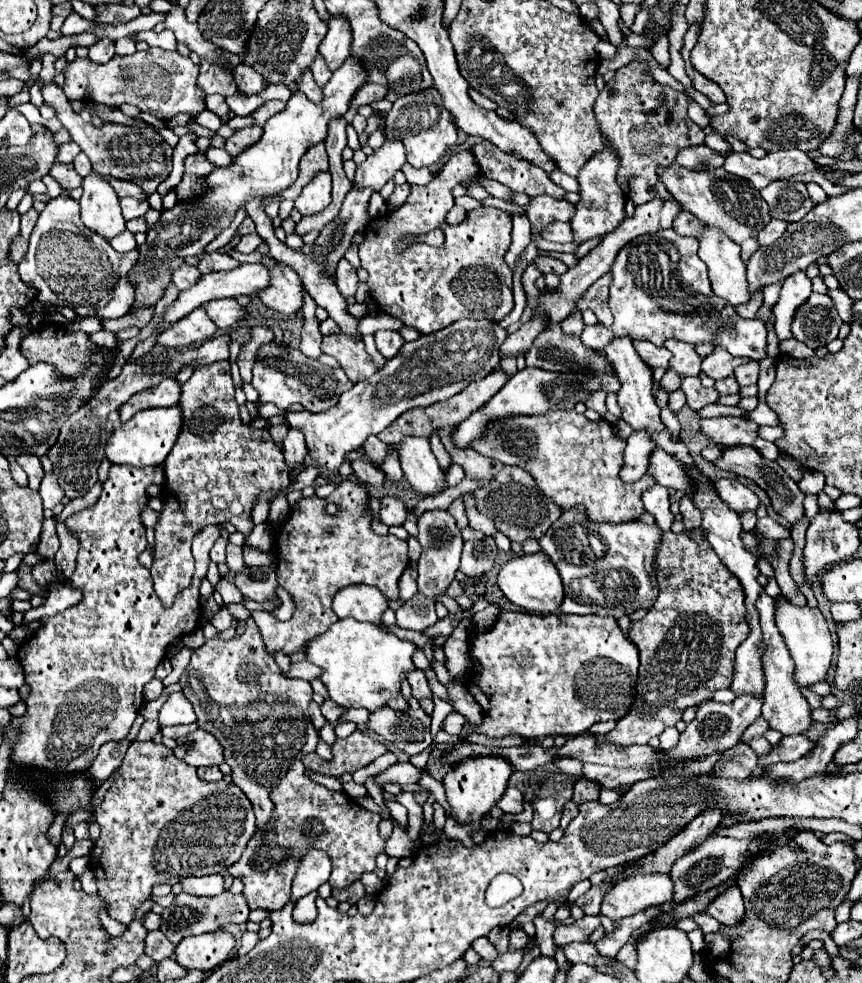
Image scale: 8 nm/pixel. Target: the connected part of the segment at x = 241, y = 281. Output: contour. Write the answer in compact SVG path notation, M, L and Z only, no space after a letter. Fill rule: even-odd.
M256 262L256 264L240 264L236 270L228 270L228 272L214 272L214 274L202 276L202 278L200 278L200 282L198 282L196 286L192 286L190 290L180 292L178 300L176 300L176 302L168 308L168 312L164 314L164 322L162 322L162 326L160 326L160 328L158 328L158 330L148 338L148 340L140 342L140 344L134 348L134 352L132 352L130 360L136 360L136 358L140 358L140 356L148 354L148 352L154 348L154 344L156 344L156 336L158 336L162 330L166 330L166 328L168 328L168 324L172 324L172 322L176 322L176 320L180 320L180 318L188 316L188 314L190 314L192 310L196 310L200 304L204 304L204 302L208 302L208 300L220 300L220 298L256 296L260 290L264 290L264 288L268 286L268 280L270 280L270 268L268 268L266 264L262 264L262 262Z

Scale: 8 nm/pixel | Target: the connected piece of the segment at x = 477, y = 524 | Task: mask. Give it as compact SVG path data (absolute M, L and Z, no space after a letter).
M464 494L464 500L466 500L466 512L468 512L470 526L472 526L472 528L482 530L482 532L484 532L484 534L488 534L488 536L494 536L494 534L498 532L498 530L496 530L496 526L494 526L494 522L492 522L488 516L480 514L480 512L474 508L474 500L470 498L470 494Z

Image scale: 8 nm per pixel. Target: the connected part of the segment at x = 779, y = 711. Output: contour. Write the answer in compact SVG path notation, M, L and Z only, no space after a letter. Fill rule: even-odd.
M764 592L760 594L756 608L760 612L760 624L762 624L762 632L764 632L764 656L762 656L762 666L764 666L764 678L766 678L766 688L764 688L764 708L762 708L762 716L768 720L772 730L778 730L782 736L794 736L794 734L806 734L812 726L812 710L806 702L806 698L802 696L800 688L796 688L794 680L792 680L792 658L788 654L788 648L774 624L774 600L770 596L766 596Z

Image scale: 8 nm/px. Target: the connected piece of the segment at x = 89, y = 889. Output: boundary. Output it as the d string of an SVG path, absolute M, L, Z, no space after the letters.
M88 869L83 875L80 875L80 883L82 889L89 895L96 894L98 892L96 877L94 876L94 872Z

